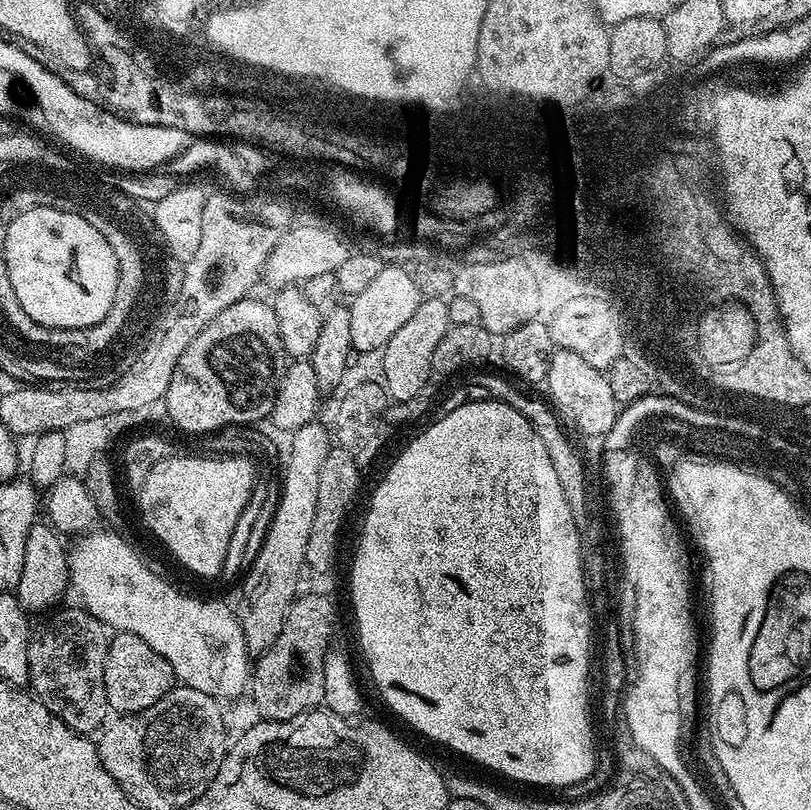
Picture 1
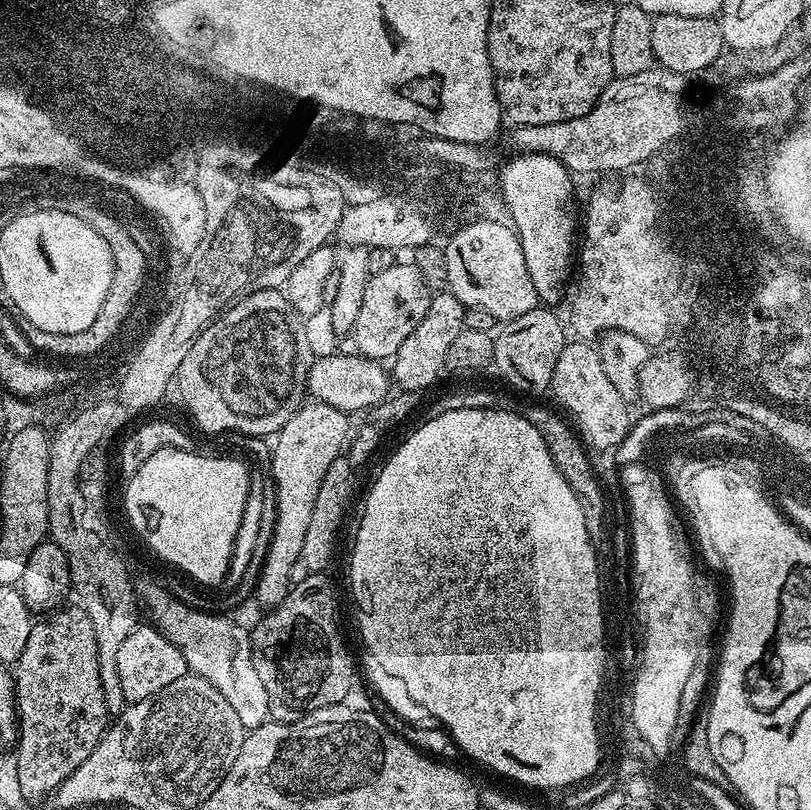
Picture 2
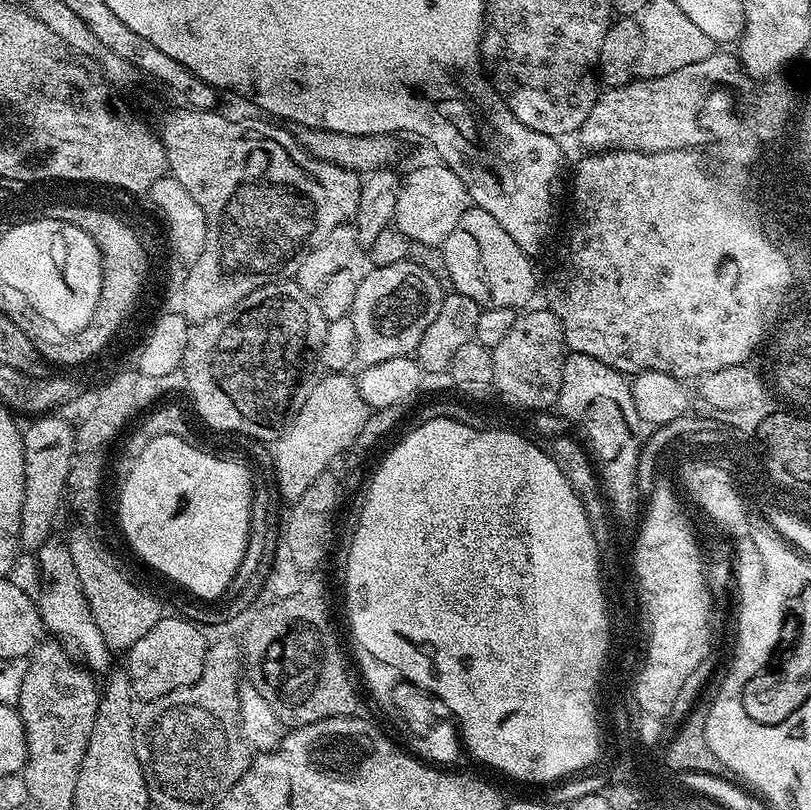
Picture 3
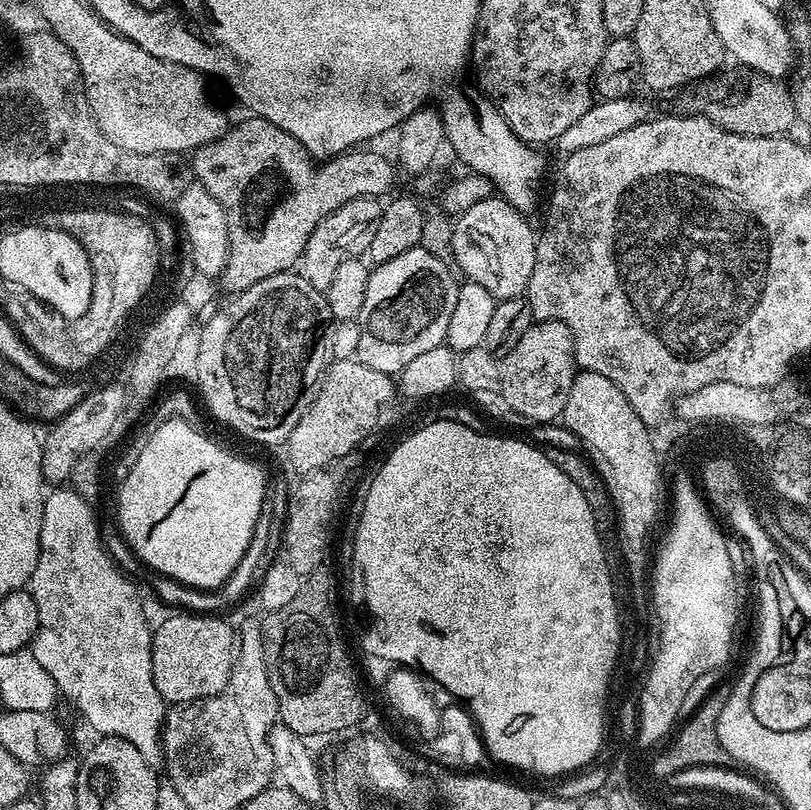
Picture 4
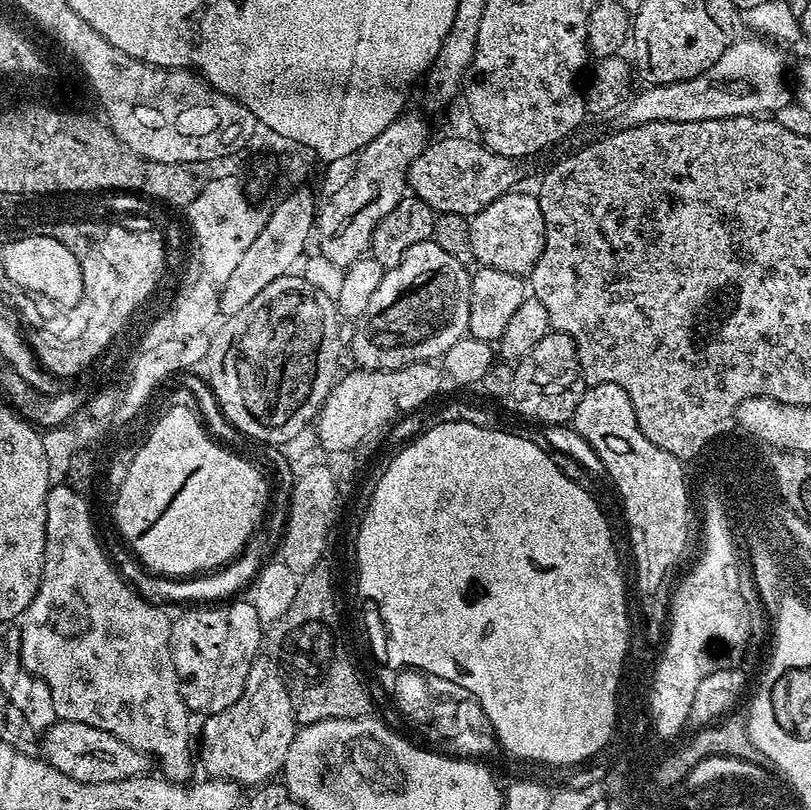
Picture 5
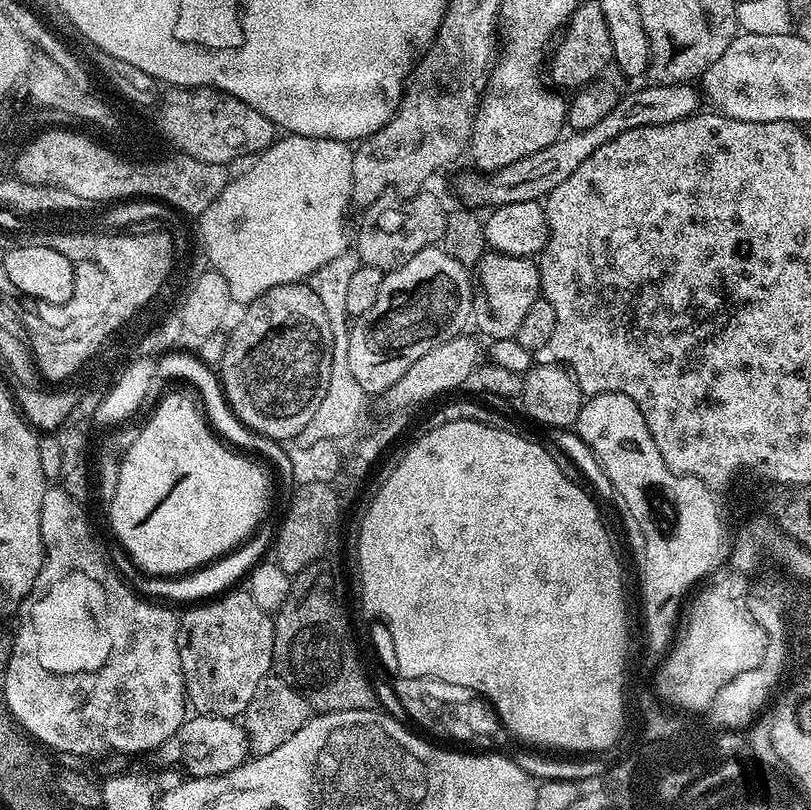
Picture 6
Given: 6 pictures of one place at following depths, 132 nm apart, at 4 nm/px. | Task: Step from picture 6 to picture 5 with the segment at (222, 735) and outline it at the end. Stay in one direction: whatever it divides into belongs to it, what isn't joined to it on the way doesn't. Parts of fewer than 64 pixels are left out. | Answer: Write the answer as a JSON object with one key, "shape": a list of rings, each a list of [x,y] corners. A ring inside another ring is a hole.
{"shape":[[[57,720],[43,731],[41,737],[41,755],[48,764],[62,774],[78,781],[93,784],[102,781],[118,781],[122,778],[145,775],[152,766],[152,759],[144,752],[134,750],[128,743],[114,737],[106,730],[88,726],[86,723]]]}

